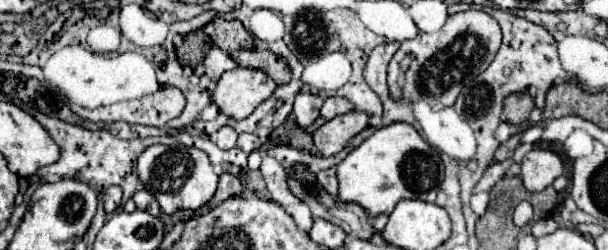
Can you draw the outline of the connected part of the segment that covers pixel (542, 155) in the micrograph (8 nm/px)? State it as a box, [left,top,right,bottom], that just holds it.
[521,149,563,192]

